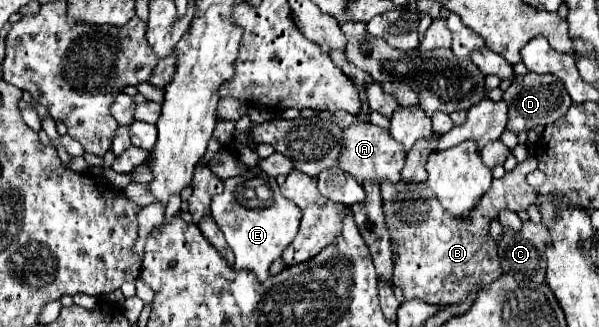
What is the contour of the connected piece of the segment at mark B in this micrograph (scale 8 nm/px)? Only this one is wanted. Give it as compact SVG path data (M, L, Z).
M536 158L516 164L514 170L506 172L500 180L494 180L466 222L444 214L426 184L408 186L406 182L398 182L396 186L382 186L386 224L390 232L396 234L400 246L400 258L394 264L392 282L402 288L406 300L418 298L436 306L452 306L468 298L474 288L482 290L502 276L494 238L488 234L488 222L498 216L500 208L518 212L538 200L536 190L526 182L526 174L532 170L536 170Z

